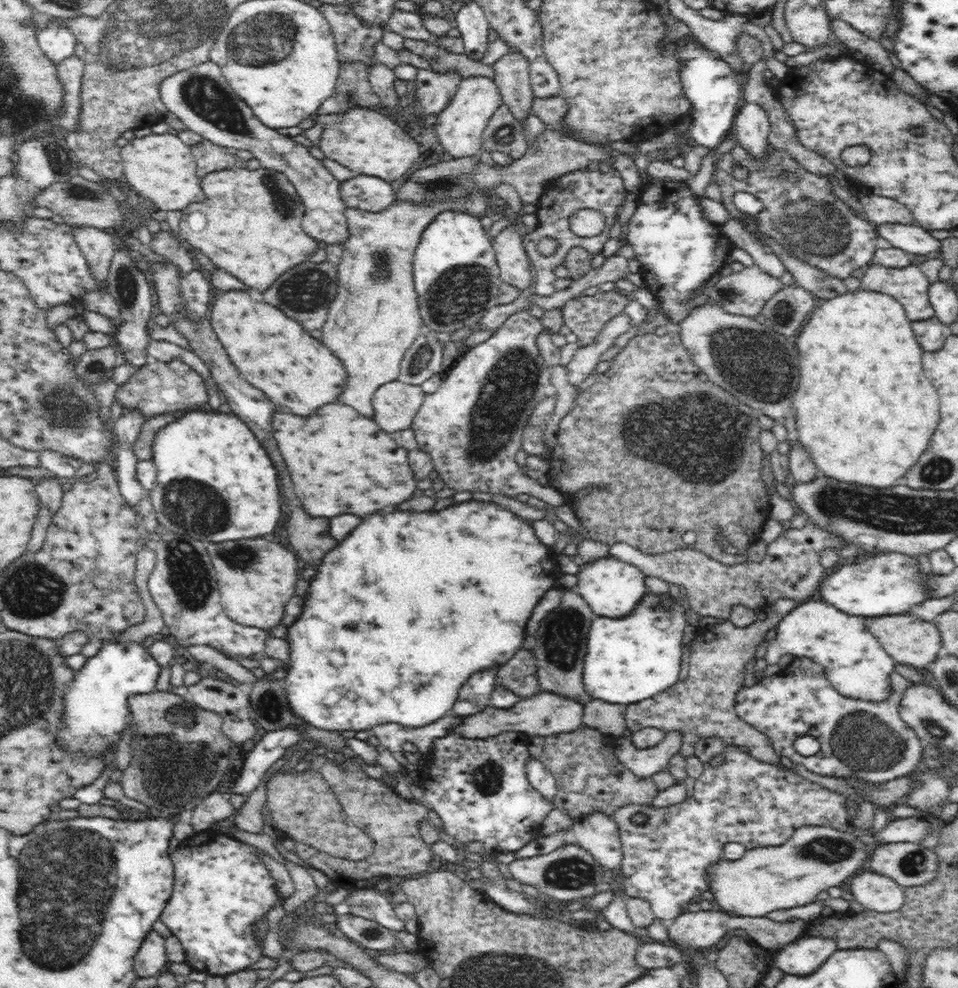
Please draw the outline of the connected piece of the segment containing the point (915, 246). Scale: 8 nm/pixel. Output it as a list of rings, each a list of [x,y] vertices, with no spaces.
[[[880,223],[877,237],[882,237],[893,248],[910,253],[915,258],[920,254],[940,251],[940,241],[930,236],[920,225]]]

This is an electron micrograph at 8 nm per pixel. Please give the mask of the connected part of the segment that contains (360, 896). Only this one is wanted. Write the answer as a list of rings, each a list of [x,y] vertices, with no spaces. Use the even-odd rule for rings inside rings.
[[[371,886],[357,888],[357,893],[334,906],[333,914],[335,917],[343,914],[356,915],[381,924],[393,933],[404,932],[404,920],[396,917],[390,897],[390,893],[378,892]]]

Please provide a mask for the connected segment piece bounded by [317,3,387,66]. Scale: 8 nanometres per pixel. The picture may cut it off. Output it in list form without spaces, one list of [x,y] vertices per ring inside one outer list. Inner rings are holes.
[[[321,3],[317,9],[331,26],[340,62],[362,61],[369,66],[379,62],[374,46],[381,42],[386,27],[364,24],[348,6]]]

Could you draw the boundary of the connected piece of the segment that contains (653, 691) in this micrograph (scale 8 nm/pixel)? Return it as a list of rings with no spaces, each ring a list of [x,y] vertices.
[[[646,589],[644,598],[640,598],[639,604],[624,618],[597,617],[592,622],[590,636],[588,636],[588,654],[586,654],[586,666],[584,666],[585,692],[592,692],[593,698],[602,698],[606,702],[614,704],[631,705],[656,696],[659,692],[674,686],[679,681],[680,674],[685,668],[686,650],[682,642],[684,630],[689,626],[687,612],[691,614],[693,606],[688,597],[678,596],[674,598],[669,592],[656,594]]]

